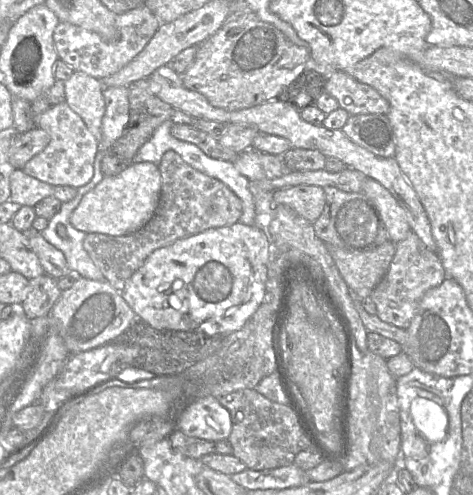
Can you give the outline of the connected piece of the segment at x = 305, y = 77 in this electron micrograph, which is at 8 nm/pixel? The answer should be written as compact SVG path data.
M309 65L278 96L278 100L291 103L297 110L302 110L314 102L325 92L326 77Z

